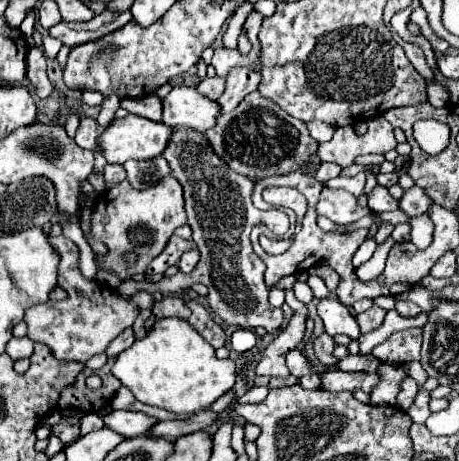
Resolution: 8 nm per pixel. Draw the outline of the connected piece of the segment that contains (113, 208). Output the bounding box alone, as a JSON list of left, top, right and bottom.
[91,176,187,280]

